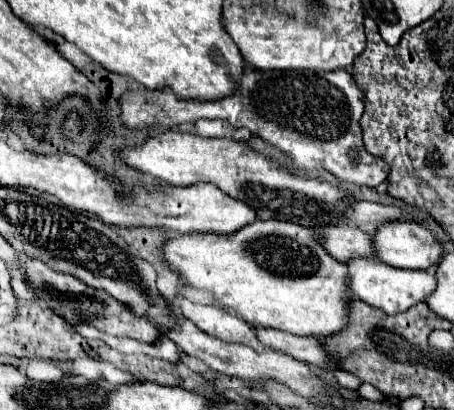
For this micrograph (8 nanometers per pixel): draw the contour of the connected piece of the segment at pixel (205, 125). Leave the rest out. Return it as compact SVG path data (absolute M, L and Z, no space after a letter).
M197 120L193 124L195 134L203 136L203 138L233 138L233 140L247 140L251 138L249 130L237 130L221 120Z

